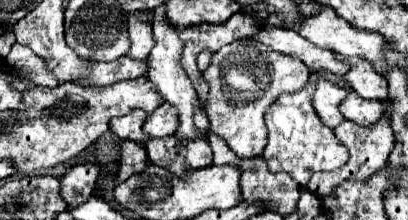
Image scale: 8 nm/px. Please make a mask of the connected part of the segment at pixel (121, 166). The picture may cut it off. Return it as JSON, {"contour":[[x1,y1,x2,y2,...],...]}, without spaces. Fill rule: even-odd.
{"contour":[[123,140,117,144,119,160,117,160,117,174,115,174,115,184,127,180,131,174,143,172,145,168,145,148,143,144]]}

